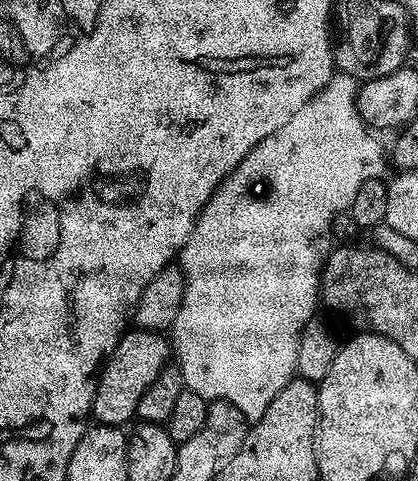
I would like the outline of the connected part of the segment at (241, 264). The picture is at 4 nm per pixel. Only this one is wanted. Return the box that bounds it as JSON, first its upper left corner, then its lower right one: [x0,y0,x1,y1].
[169,71,383,422]

